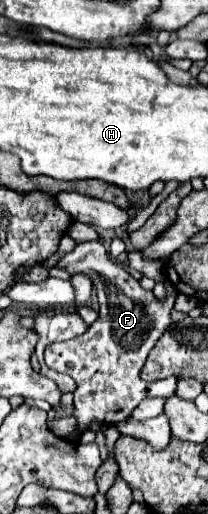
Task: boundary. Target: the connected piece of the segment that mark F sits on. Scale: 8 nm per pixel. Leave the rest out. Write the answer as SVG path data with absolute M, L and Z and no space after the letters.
M83 242L77 244L73 252L69 252L63 260L59 260L57 268L65 268L69 274L77 274L83 272L91 278L93 286L97 288L97 296L99 296L99 316L101 322L91 324L81 336L69 340L69 342L55 342L49 344L45 350L45 364L51 370L57 372L65 372L71 378L75 378L77 382L77 390L73 392L73 416L77 420L77 428L81 432L89 430L91 422L99 422L99 424L117 424L123 422L131 416L131 412L137 408L137 404L143 398L153 398L153 396L163 396L163 398L171 398L175 394L175 382L177 376L169 376L165 380L157 380L157 382L145 382L139 378L139 370L145 364L145 358L149 354L149 350L157 344L157 340L163 336L163 332L169 330L171 326L171 310L177 298L177 292L173 292L171 296L165 296L163 300L155 298L153 292L143 290L141 284L121 266L117 266L111 256L107 254L107 250L101 246L101 242Z

